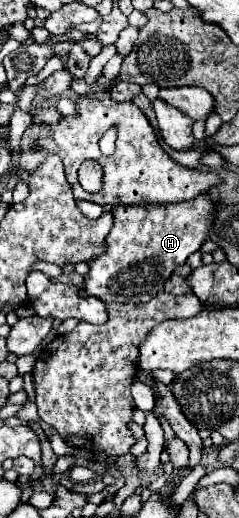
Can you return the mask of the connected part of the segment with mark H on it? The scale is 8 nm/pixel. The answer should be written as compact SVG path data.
M209 193L195 197L191 201L173 203L173 205L115 205L113 207L113 229L107 235L105 251L89 263L89 275L81 289L83 295L95 295L97 299L125 301L125 303L145 303L163 291L163 283L169 279L173 269L187 261L187 257L201 249L207 239L209 225L213 225L213 199Z

